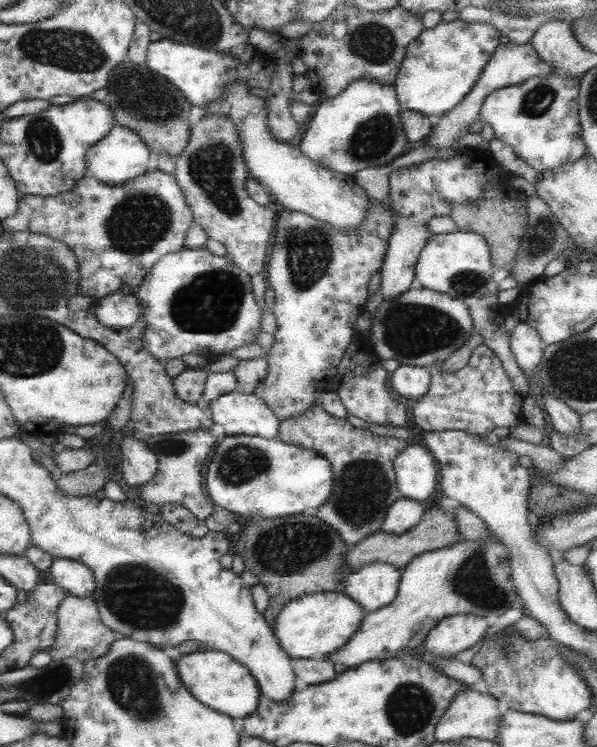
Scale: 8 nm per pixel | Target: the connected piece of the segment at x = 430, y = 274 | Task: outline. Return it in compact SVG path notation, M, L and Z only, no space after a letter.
M455 230L451 234L431 236L417 256L413 286L425 288L425 290L435 290L439 294L449 294L451 298L465 302L469 306L473 332L483 334L483 338L485 338L483 346L491 348L493 354L497 354L509 382L513 384L513 390L519 392L521 396L527 396L527 376L513 360L513 354L509 348L511 336L507 336L505 334L507 330L501 328L501 324L495 320L495 316L499 316L499 312L503 312L503 310L499 310L499 304L497 304L499 290L497 290L497 284L491 280L491 266L493 264L489 258L489 246L481 234Z

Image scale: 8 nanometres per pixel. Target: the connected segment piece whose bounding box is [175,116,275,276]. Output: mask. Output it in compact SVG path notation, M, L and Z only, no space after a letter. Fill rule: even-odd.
M205 116L189 124L189 130L189 142L183 154L175 158L175 184L193 214L193 224L199 224L209 240L217 240L225 246L233 266L255 276L263 272L267 264L275 216L245 192L249 174L241 156L239 134L223 116Z

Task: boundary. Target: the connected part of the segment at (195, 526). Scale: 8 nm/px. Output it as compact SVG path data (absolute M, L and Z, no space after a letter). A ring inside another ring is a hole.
M163 504L159 506L159 516L177 532L189 536L189 538L201 538L205 534L209 534L209 530L205 528L205 522L197 520L187 508L179 506L179 504Z

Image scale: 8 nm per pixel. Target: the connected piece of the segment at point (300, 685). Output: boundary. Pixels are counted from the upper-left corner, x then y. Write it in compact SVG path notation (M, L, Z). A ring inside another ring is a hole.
M297 658L293 660L295 692L305 690L307 686L317 686L335 678L335 664L325 658Z

